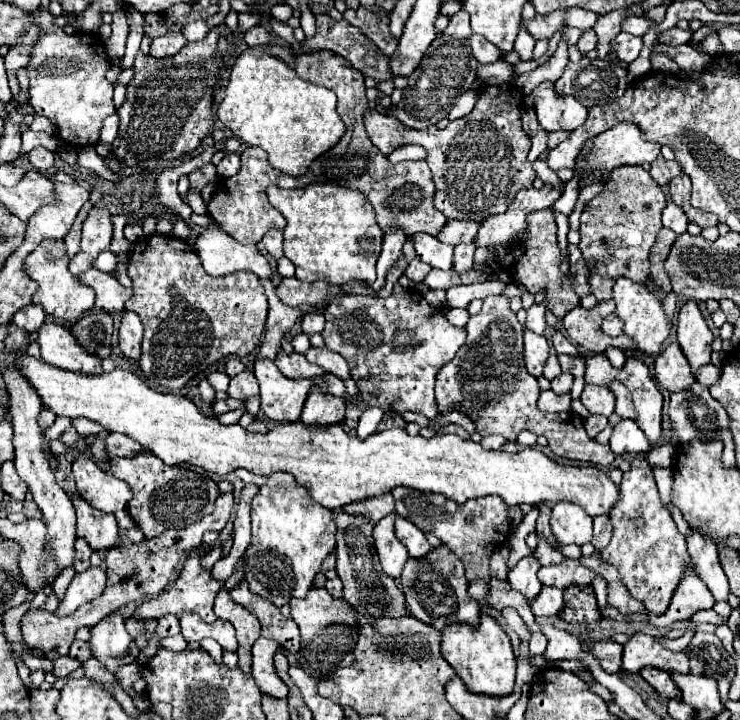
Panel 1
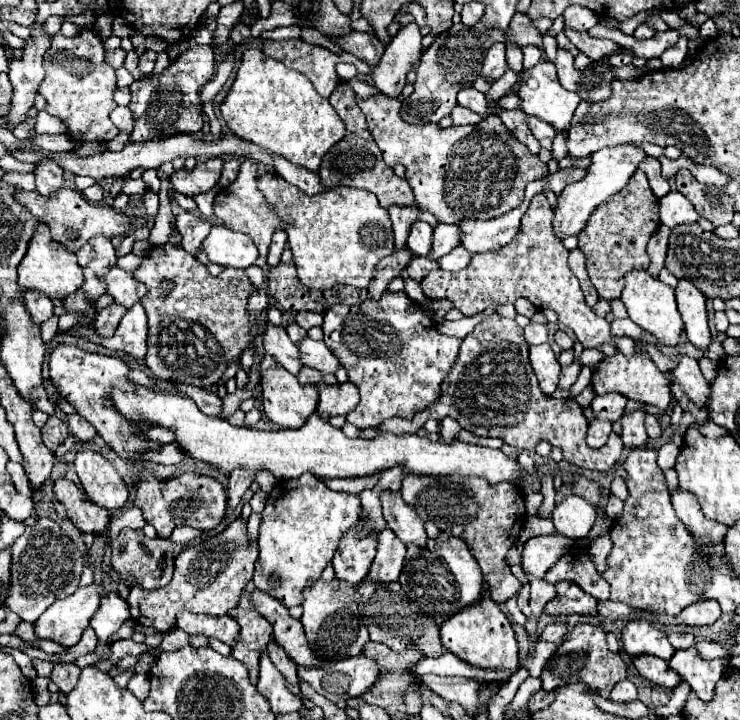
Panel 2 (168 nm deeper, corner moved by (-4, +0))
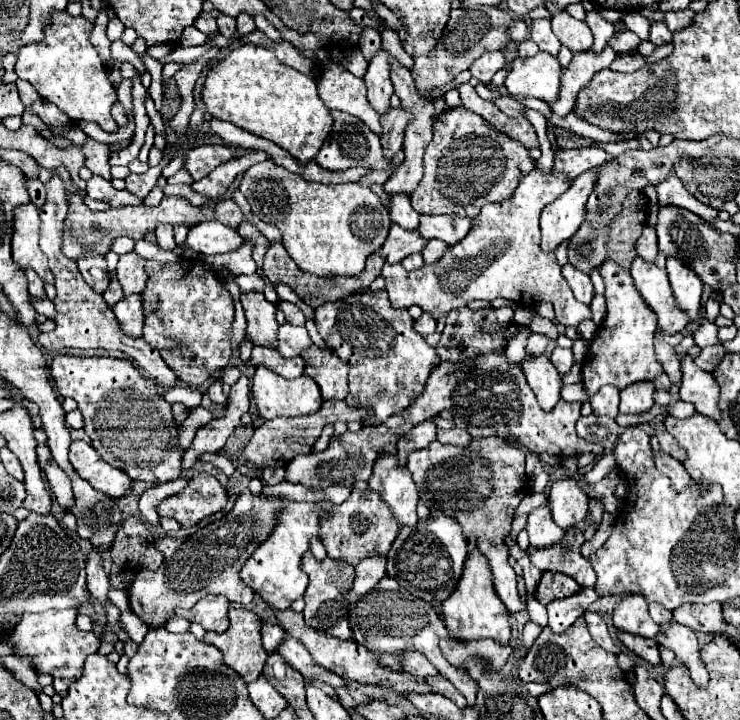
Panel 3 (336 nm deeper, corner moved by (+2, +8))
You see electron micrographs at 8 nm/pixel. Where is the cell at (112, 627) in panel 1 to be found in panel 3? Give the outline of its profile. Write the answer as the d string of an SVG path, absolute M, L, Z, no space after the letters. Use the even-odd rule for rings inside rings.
M91 551L87 555L87 589L99 603L105 603L109 587L111 583L109 575L103 569L103 557L99 551Z

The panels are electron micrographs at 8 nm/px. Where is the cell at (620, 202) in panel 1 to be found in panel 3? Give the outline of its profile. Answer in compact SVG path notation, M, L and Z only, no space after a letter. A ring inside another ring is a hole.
M633 191L623 203L621 215L617 215L615 223L611 223L611 241L609 241L609 259L619 267L629 269L635 253L635 241L641 235L641 229L647 223L649 203L643 193Z

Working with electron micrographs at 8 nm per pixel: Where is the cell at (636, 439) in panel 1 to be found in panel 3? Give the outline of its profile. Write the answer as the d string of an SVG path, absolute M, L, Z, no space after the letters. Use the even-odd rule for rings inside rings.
M639 381L621 391L621 413L645 413L653 407L653 381Z

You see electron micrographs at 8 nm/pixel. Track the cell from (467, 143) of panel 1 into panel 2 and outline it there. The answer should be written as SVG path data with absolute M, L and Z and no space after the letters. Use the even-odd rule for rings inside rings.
M375 95L369 99L359 99L357 103L367 117L369 133L373 135L375 143L379 145L383 159L389 167L401 163L405 165L407 181L415 193L415 201L419 207L437 215L441 223L459 223L465 219L491 219L505 215L513 207L523 203L523 191L529 181L537 181L547 177L547 165L537 159L537 155L529 153L529 149L519 143L511 131L503 125L499 115L491 115L489 119L471 125L471 127L447 127L441 129L439 125L409 125L401 119L401 101L391 99L385 95Z

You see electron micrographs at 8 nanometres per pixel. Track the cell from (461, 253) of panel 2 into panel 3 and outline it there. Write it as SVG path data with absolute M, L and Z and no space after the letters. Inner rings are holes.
M429 239L425 249L421 251L423 255L423 261L425 263L433 263L437 259L441 259L441 251L445 251L445 247L449 247L447 243L441 243L441 239Z

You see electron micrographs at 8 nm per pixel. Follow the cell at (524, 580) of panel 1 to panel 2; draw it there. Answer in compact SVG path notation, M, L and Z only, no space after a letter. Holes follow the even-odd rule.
M557 533L533 537L525 543L521 567L527 575L541 579L545 575L545 571L557 563L559 555L563 555L563 551L567 551L571 545L573 545L571 539L561 537Z

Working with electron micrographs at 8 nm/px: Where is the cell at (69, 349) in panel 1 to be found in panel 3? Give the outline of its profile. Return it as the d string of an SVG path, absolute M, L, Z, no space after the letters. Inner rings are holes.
M57 355L51 363L51 375L59 393L79 403L85 419L83 429L103 461L125 471L135 481L167 483L181 475L183 449L177 441L179 425L173 419L171 405L163 399L165 387L145 379L131 361L109 357ZM133 459L161 459L161 463L137 467Z

